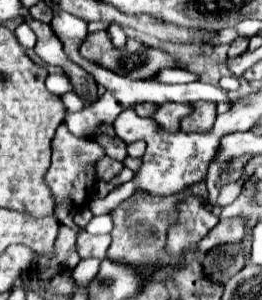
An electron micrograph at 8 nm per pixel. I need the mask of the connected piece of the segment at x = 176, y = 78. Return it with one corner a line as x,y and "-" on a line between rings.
166,69
158,75
156,81
164,81
164,83
192,83
198,81
200,77
196,73
190,71
182,71
182,69

